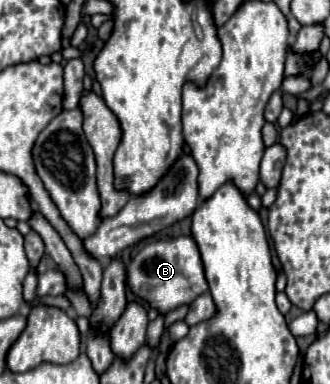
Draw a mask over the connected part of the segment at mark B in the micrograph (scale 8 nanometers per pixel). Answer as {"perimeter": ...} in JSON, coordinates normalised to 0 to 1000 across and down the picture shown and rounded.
{"perimeter":[[[536,617],[518,628],[445,633],[385,690],[385,737],[415,779],[445,784],[482,815],[512,815],[518,805],[591,784],[591,773],[633,758],[603,643],[579,617]]]}

